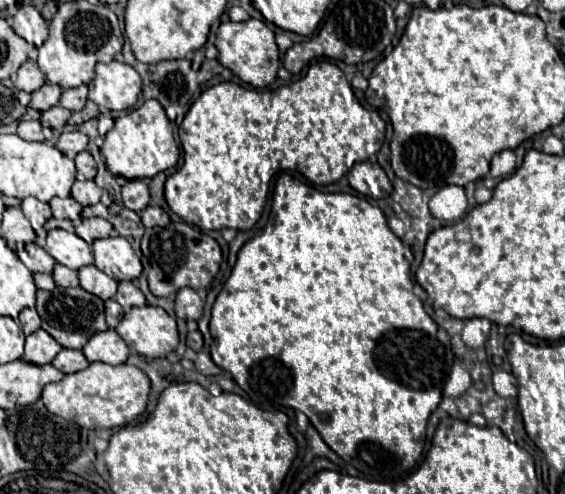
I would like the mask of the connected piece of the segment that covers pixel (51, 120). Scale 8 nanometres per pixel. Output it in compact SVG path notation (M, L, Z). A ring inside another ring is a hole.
M54 106L54 108L50 108L50 110L46 110L46 112L42 112L42 122L48 126L48 128L62 128L66 122L68 122L68 118L70 118L70 110L66 110L66 108L62 108L62 106Z

